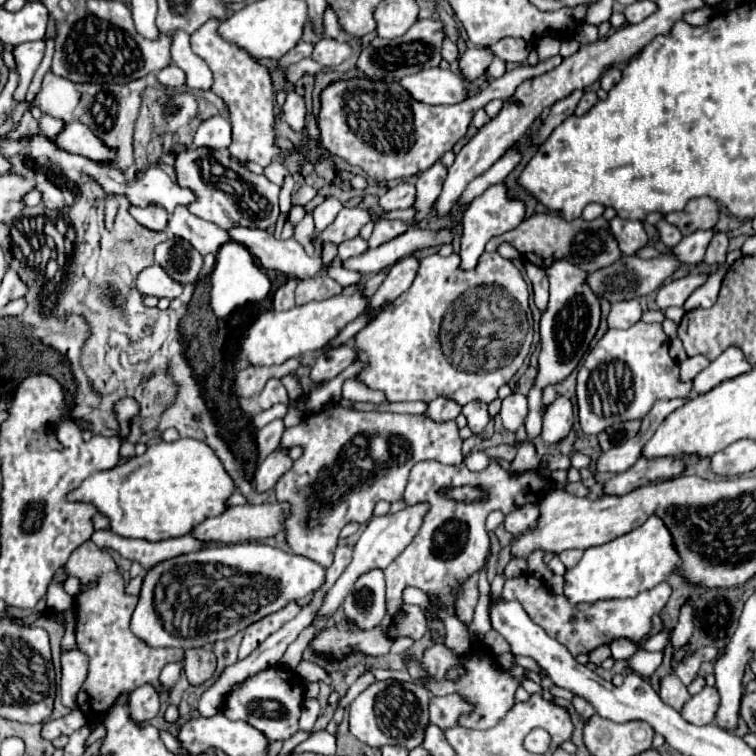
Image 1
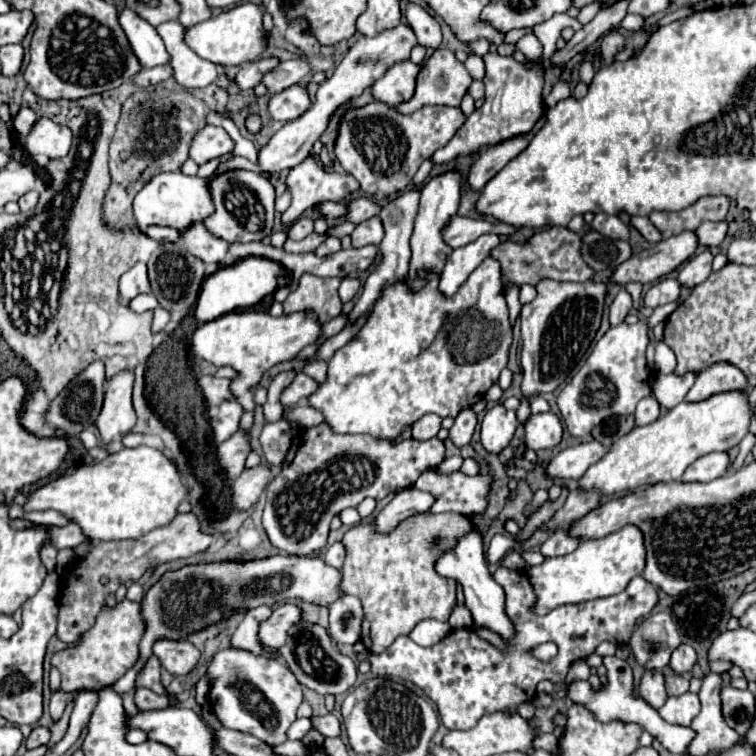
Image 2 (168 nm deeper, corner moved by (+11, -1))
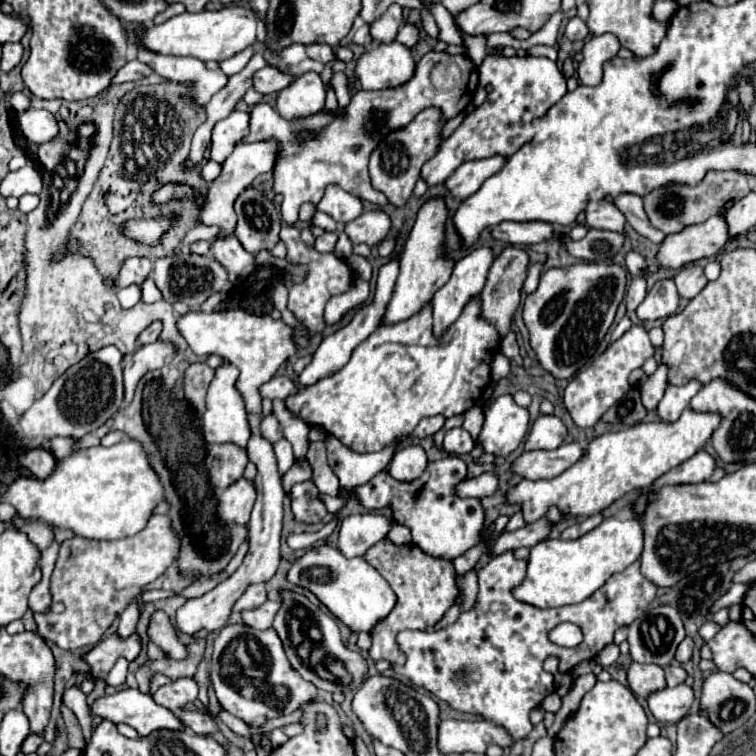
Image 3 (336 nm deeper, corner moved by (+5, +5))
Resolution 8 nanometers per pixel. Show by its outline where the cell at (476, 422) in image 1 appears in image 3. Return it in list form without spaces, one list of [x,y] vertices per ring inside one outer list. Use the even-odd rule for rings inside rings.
[[[452,428],[446,432],[444,438],[444,450],[452,456],[462,456],[462,454],[470,454],[474,448],[474,440],[472,436],[464,430],[464,428]]]

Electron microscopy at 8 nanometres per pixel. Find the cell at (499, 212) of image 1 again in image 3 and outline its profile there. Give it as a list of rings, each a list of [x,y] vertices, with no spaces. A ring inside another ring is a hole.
[[[476,248],[476,250],[468,252],[460,262],[456,262],[450,280],[436,292],[436,296],[432,300],[432,316],[434,316],[434,330],[432,332],[434,332],[436,340],[440,340],[444,336],[444,332],[458,320],[464,306],[482,292],[482,288],[486,284],[488,270],[492,266],[492,260],[494,260],[494,254],[490,248]]]

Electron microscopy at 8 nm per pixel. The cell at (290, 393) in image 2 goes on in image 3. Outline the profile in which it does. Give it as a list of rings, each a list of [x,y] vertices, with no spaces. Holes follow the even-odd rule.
[[[274,376],[260,388],[260,396],[268,398],[268,400],[276,400],[276,398],[286,400],[290,394],[296,394],[296,392],[298,392],[298,388],[294,386],[294,382],[288,376]]]

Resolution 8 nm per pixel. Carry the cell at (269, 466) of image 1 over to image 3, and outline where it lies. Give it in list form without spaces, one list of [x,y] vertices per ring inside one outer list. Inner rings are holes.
[[[246,478],[238,480],[230,488],[218,494],[218,518],[222,524],[240,524],[250,522],[250,512],[254,508],[256,492],[254,484]]]

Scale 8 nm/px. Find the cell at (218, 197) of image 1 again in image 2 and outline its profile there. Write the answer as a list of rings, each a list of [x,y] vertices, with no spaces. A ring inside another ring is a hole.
[[[224,170],[210,180],[214,214],[204,218],[204,226],[228,242],[252,242],[270,236],[274,226],[274,186],[250,170]]]

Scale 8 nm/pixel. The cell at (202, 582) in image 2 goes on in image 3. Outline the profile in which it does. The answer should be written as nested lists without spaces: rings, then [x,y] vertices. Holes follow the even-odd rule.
[[[328,544],[298,558],[288,572],[288,580],[314,592],[318,600],[352,632],[370,632],[396,604],[394,590],[376,568],[372,568],[364,558],[346,558],[338,548]]]

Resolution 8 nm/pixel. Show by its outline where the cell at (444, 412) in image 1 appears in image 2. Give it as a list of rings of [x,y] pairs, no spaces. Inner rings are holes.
[[[424,414],[414,426],[412,426],[412,438],[416,440],[428,440],[434,438],[440,430],[442,418],[438,414]]]

